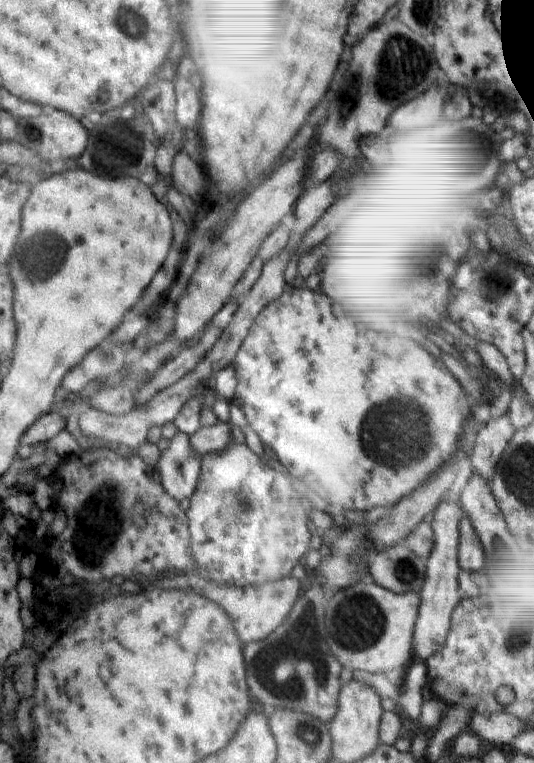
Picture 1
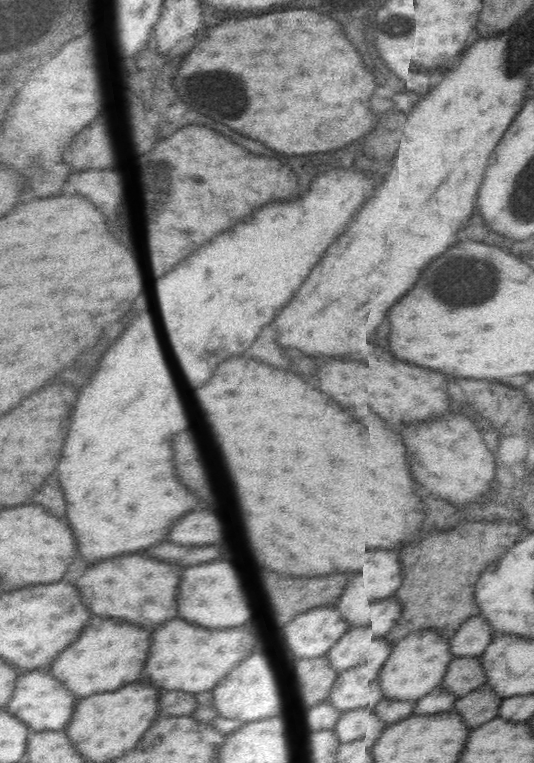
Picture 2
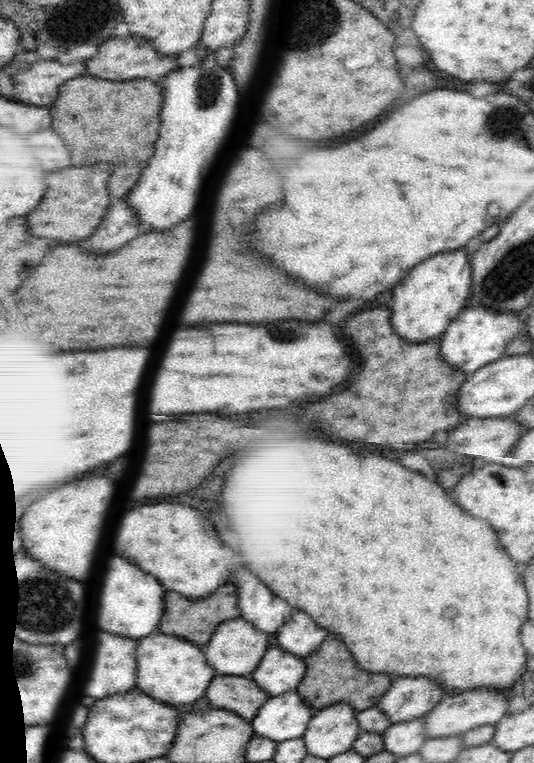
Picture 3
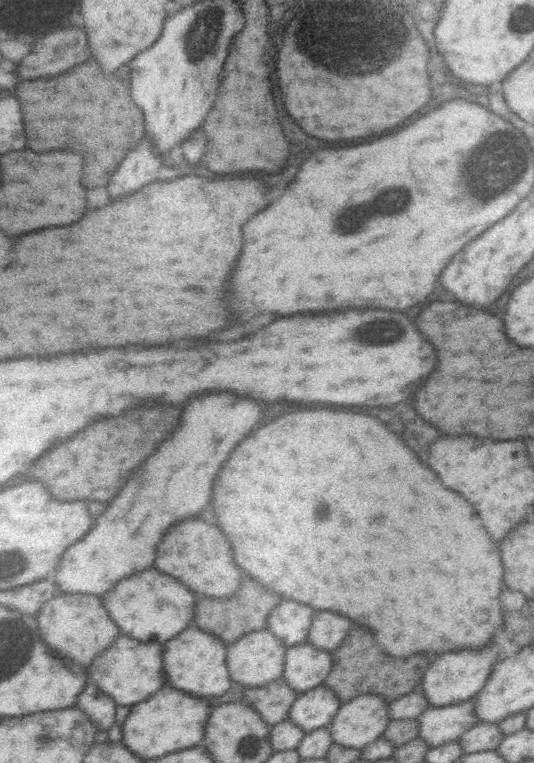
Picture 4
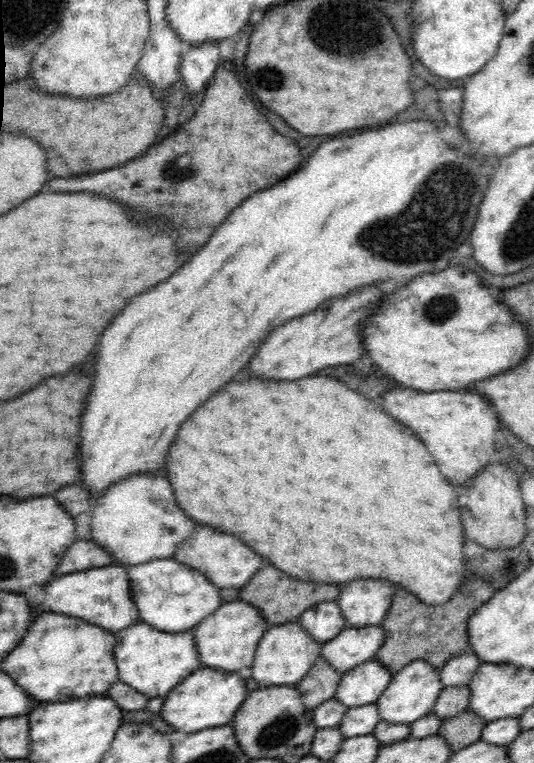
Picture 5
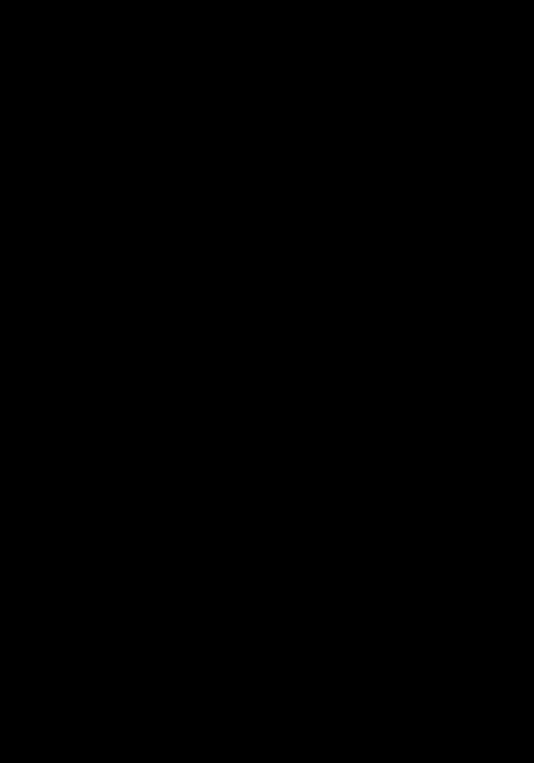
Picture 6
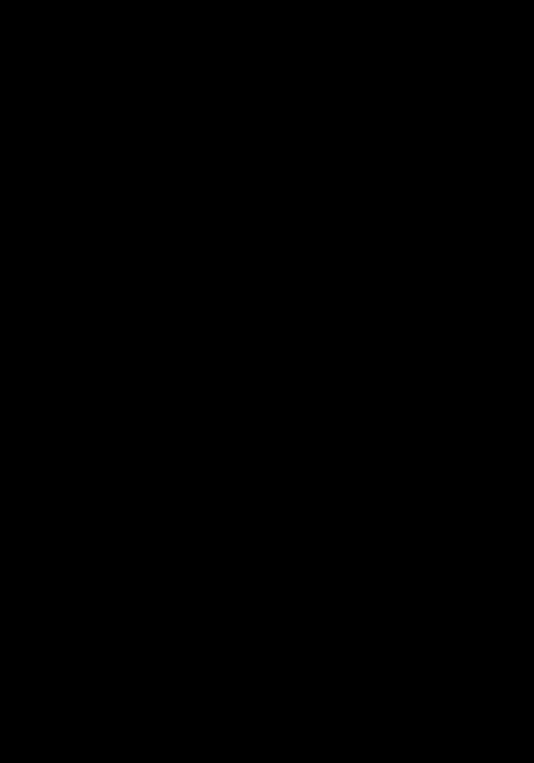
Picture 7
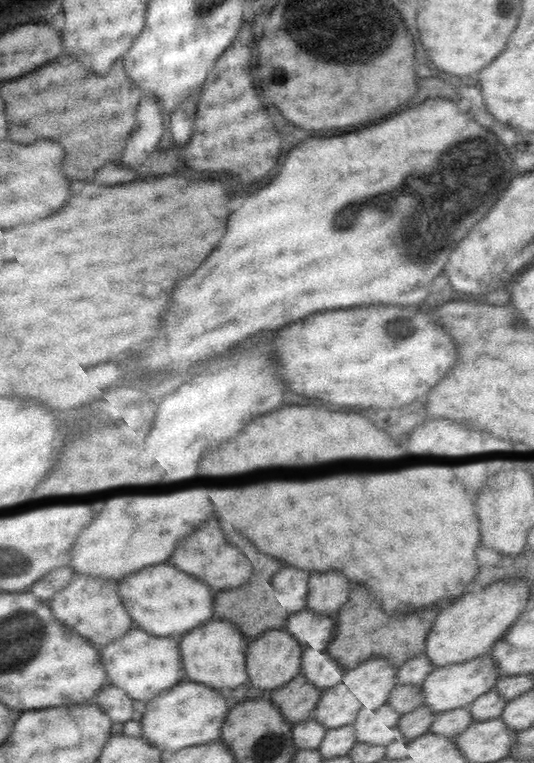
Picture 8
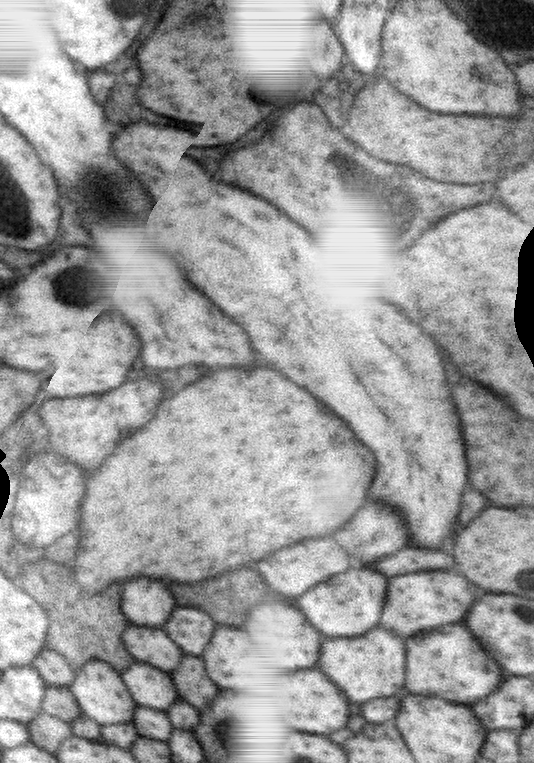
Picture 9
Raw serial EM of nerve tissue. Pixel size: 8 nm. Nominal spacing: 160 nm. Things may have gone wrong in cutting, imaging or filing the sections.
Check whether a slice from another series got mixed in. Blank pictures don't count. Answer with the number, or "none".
1

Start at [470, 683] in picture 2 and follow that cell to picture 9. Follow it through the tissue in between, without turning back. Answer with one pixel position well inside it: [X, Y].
[59, 702]

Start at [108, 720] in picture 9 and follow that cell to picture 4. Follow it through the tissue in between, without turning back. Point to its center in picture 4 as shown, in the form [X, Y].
[362, 721]

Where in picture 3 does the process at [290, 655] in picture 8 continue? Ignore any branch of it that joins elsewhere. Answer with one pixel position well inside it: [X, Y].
[237, 646]

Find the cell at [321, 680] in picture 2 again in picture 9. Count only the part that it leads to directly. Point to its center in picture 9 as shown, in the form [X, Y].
[193, 686]

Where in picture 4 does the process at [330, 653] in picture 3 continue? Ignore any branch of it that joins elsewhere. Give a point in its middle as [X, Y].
[359, 667]

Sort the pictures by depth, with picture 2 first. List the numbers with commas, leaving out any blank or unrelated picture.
2, 9, 5, 8, 4, 3

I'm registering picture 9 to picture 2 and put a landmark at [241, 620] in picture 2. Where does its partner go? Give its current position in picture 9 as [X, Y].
[318, 626]

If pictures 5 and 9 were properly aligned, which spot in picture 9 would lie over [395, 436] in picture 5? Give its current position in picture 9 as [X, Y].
[132, 446]

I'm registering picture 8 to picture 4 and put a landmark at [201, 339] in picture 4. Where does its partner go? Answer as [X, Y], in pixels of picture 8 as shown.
[193, 337]

